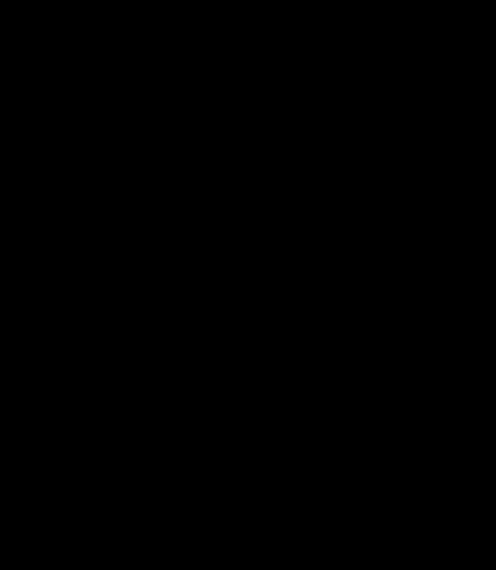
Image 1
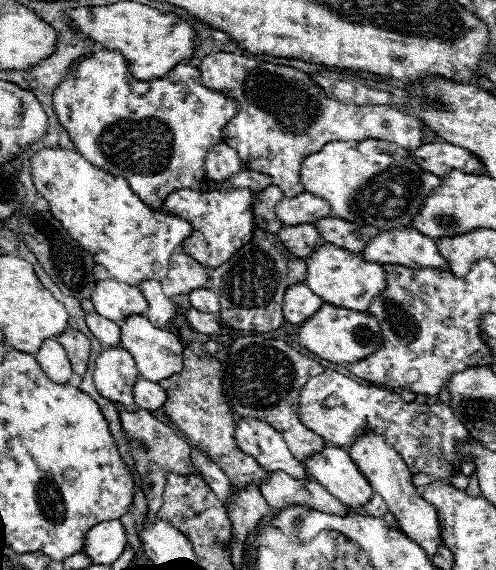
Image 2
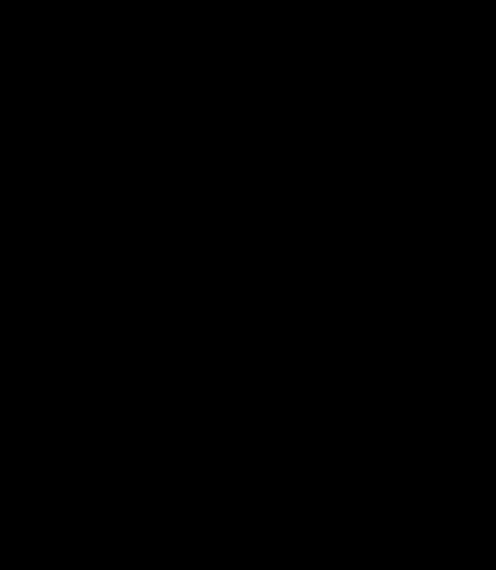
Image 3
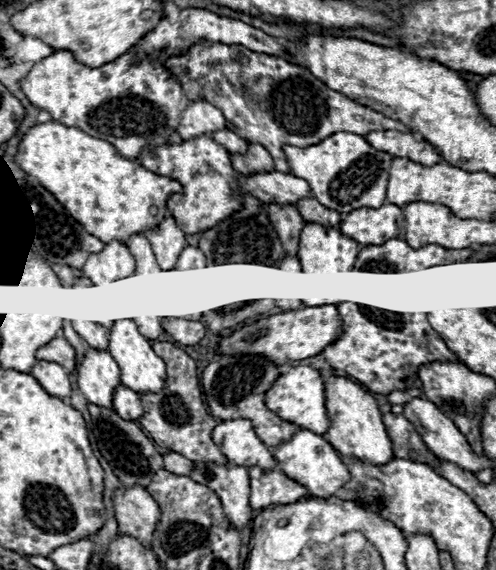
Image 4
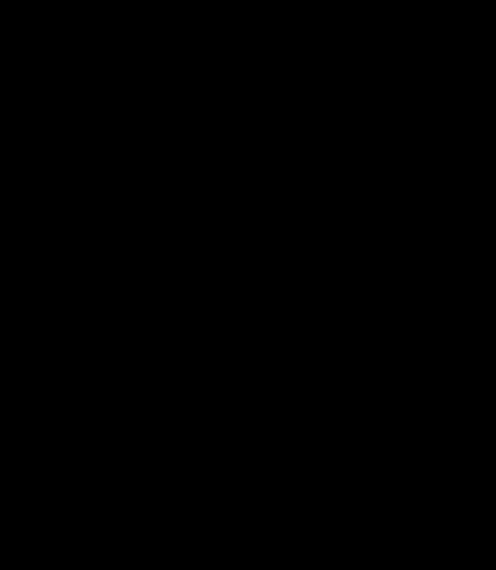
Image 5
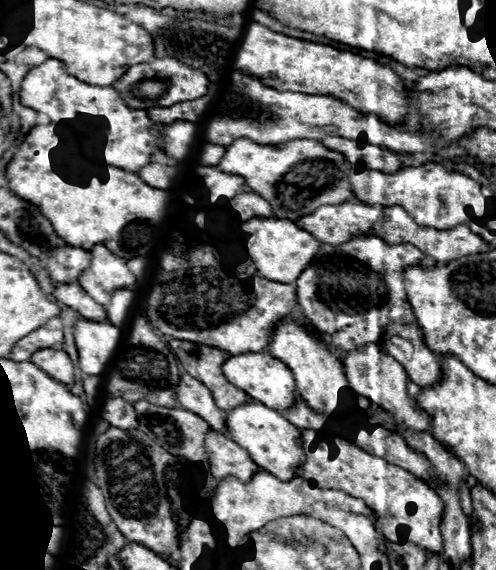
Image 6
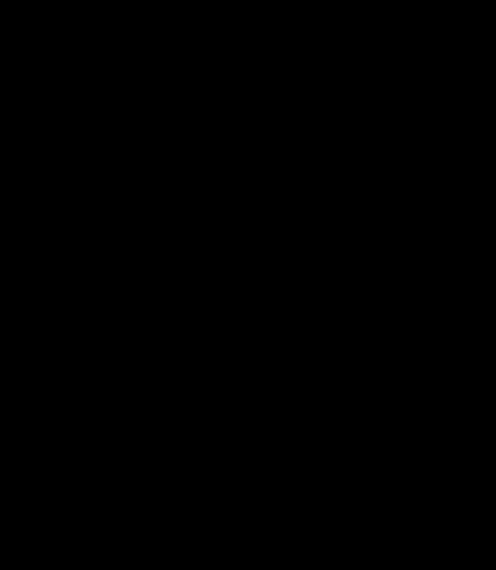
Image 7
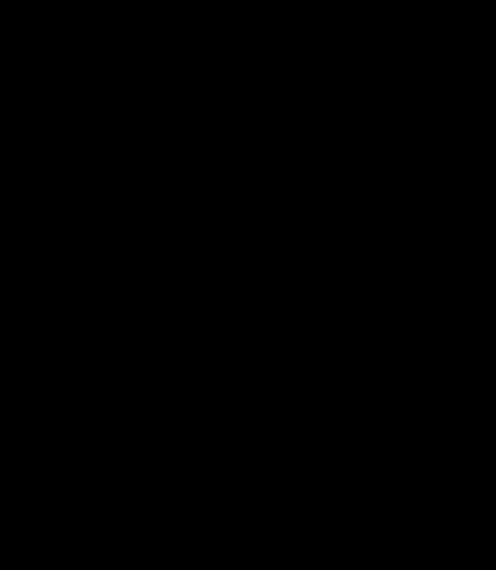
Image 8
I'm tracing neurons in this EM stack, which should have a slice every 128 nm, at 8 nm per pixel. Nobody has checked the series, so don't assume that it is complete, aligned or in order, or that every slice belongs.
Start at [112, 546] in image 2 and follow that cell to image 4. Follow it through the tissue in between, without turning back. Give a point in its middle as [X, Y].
[72, 559]

